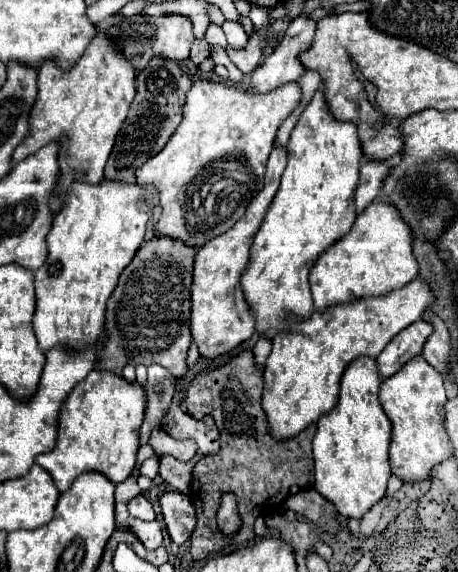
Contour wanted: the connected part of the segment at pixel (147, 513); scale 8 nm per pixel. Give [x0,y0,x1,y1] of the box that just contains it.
[128,494,156,520]

